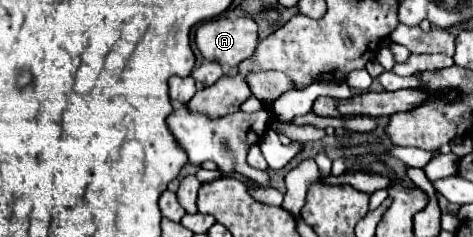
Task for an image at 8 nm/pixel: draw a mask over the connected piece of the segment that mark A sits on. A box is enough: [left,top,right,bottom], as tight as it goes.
[196,18,258,70]

